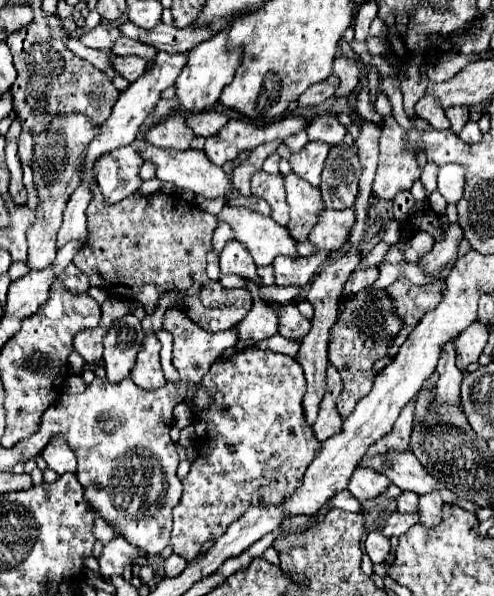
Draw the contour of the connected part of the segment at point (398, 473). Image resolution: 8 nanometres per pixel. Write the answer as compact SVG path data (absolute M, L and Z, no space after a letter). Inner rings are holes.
M387 451L383 455L371 455L363 457L359 461L359 467L369 467L377 473L383 473L385 477L391 479L399 489L413 491L417 495L429 493L429 491L439 491L445 503L453 503L457 497L443 489L435 477L431 477L423 465L417 461L417 457L411 451Z

